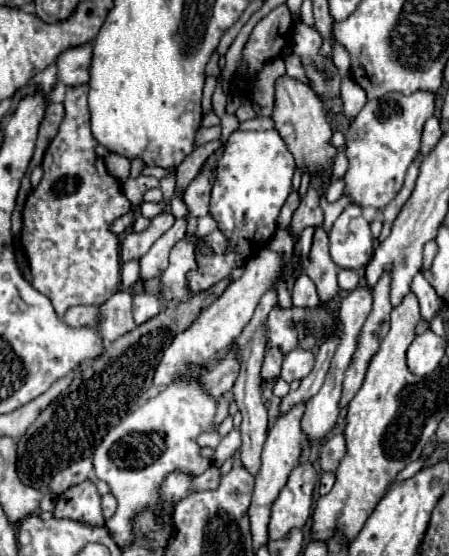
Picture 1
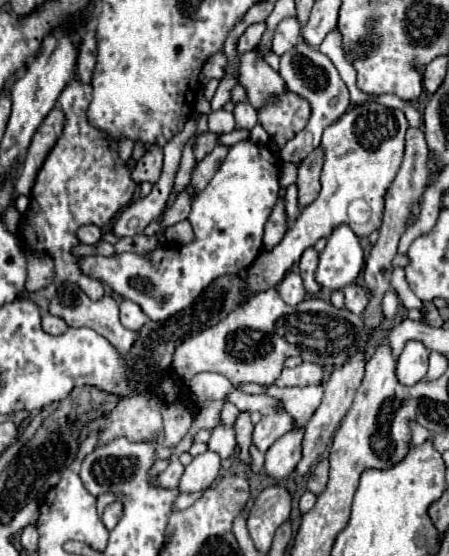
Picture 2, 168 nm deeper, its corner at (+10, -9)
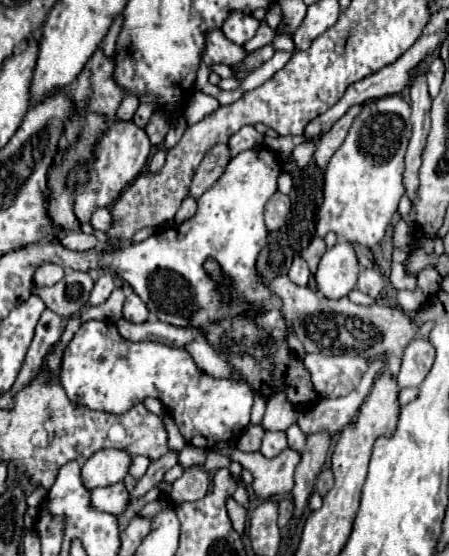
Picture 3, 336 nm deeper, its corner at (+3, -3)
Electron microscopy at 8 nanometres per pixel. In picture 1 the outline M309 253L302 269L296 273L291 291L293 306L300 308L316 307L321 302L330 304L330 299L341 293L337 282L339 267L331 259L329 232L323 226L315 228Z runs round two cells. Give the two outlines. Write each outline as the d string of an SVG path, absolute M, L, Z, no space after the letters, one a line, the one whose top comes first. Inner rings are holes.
M323 226L315 228L310 255L303 262L302 272L307 273L316 285L317 295L322 304L330 304L334 295L341 293L337 282L339 267L329 253L329 232Z
M302 270L296 273L293 288L291 291L293 306L312 308L320 305L321 301L317 295L316 285L314 285L307 273L303 273Z

